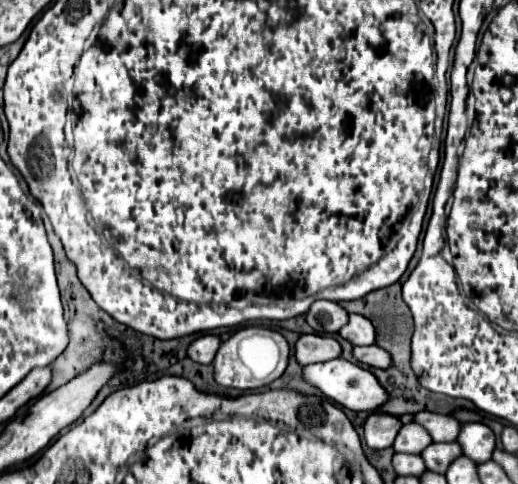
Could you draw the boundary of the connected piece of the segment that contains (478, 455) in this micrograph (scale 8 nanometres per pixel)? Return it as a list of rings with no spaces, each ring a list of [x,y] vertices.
[[[480,422],[462,424],[456,442],[460,444],[462,454],[476,464],[490,460],[492,450],[496,446],[496,438],[494,438],[492,430],[486,424],[480,424]]]

